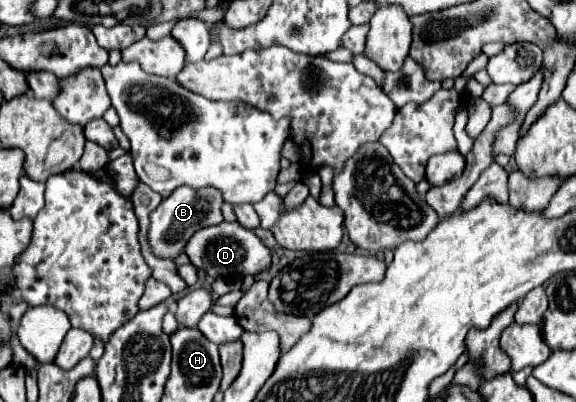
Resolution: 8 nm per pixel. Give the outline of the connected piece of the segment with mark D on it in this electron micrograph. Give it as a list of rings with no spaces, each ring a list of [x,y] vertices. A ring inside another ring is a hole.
[[[220,222],[216,226],[208,226],[198,230],[188,246],[186,254],[190,262],[198,268],[208,272],[212,278],[228,278],[228,276],[256,276],[270,268],[272,264],[272,250],[262,244],[262,240],[254,234],[254,230],[248,230],[240,226],[238,222]]]

